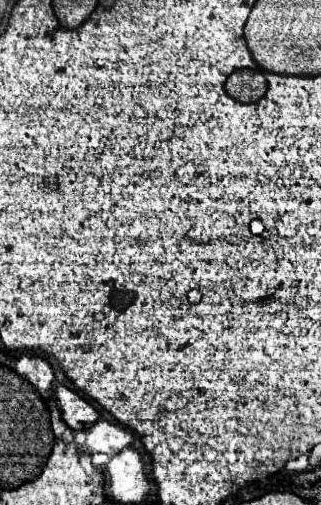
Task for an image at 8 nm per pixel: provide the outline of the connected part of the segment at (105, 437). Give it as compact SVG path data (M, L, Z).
M108 420L96 422L96 426L86 430L84 434L86 434L84 448L92 454L104 452L108 456L116 456L126 446L134 444L134 434L128 428L124 428L120 424L112 424Z

